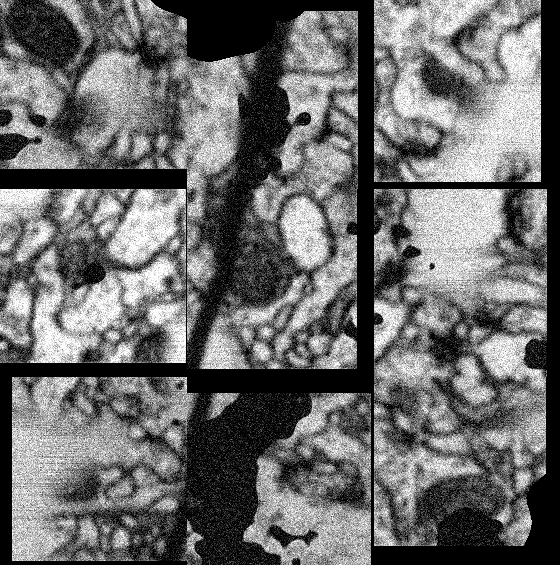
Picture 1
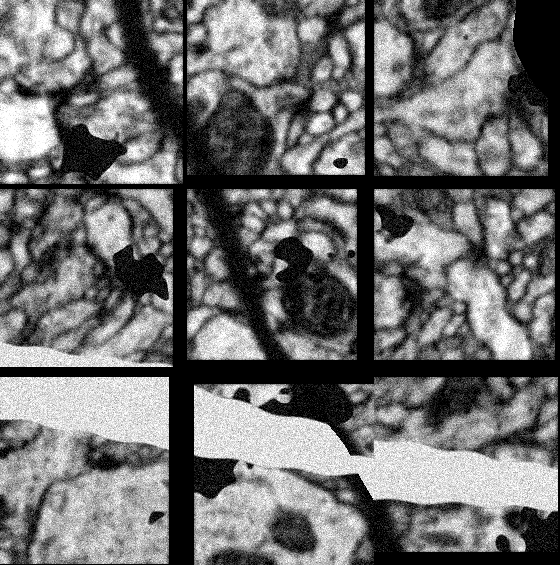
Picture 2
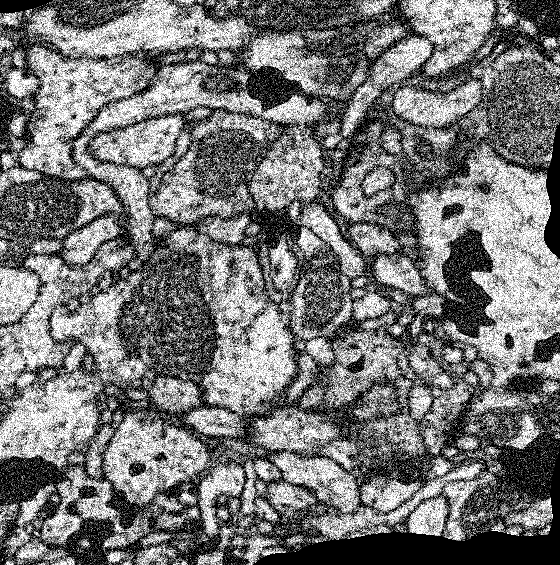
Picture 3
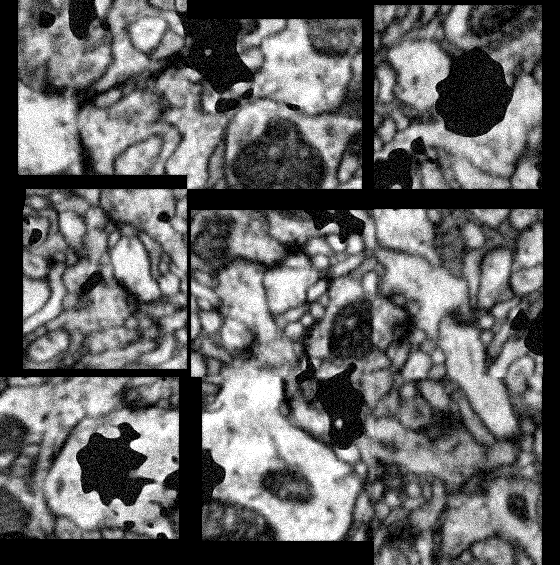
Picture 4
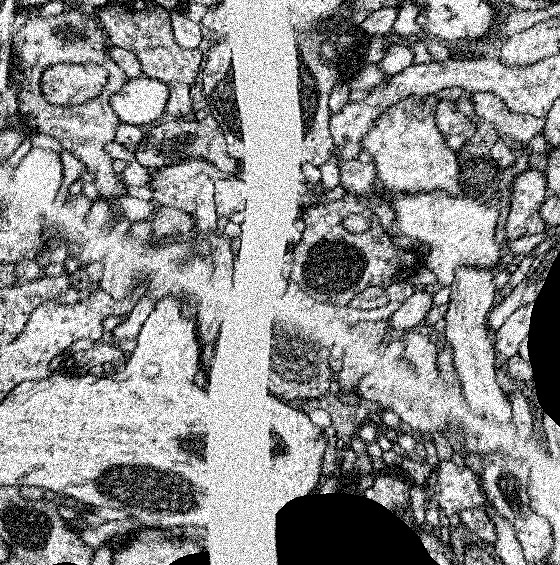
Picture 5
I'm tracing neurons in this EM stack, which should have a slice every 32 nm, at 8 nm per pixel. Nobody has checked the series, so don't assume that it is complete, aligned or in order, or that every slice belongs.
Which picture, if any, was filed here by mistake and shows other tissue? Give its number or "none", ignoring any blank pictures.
3

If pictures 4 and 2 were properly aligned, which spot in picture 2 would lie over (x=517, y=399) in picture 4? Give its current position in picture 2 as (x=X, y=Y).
(x=541, y=346)

